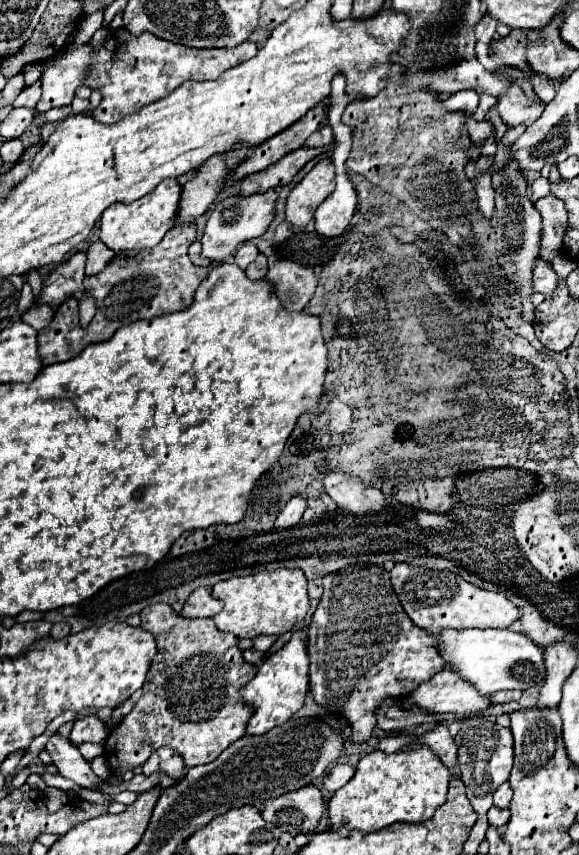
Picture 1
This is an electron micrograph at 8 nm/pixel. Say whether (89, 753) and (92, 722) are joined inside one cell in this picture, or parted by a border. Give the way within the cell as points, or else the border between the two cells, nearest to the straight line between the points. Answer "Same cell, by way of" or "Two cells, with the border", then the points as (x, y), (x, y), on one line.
Two cells, with the border (79, 748), (83, 743), (103, 744)

